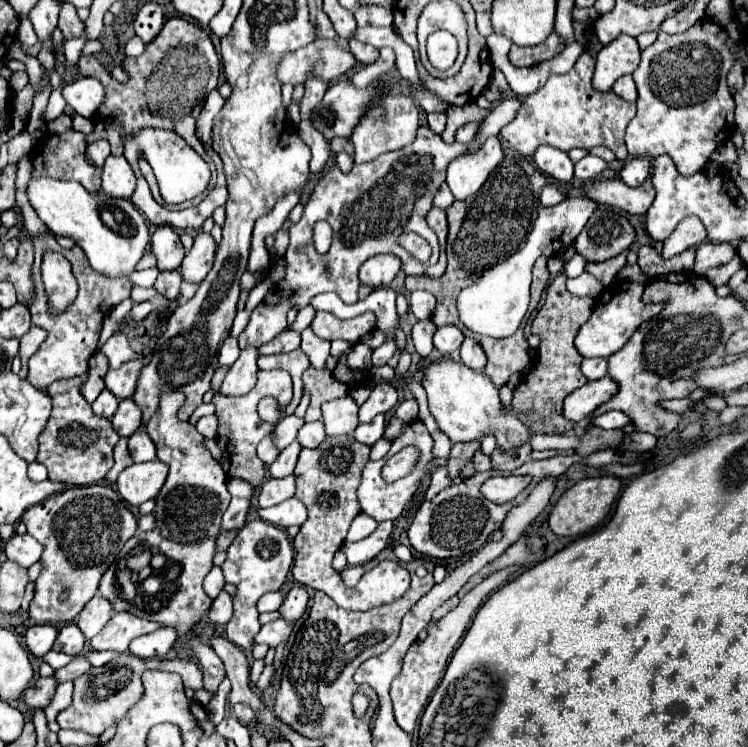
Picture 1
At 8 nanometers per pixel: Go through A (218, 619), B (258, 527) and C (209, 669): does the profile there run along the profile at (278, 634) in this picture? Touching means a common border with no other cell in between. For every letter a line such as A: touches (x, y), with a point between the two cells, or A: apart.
A: apart
B: touches (255, 634)
C: apart

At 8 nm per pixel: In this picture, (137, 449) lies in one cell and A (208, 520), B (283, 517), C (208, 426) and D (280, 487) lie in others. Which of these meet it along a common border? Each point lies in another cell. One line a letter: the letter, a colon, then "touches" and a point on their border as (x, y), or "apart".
A: touches (152, 441)
B: apart
C: apart
D: apart

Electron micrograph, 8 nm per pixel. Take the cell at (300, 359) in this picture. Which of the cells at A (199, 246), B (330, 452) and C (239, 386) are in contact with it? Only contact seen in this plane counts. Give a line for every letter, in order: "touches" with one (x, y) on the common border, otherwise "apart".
A: apart
B: apart
C: touches (256, 362)

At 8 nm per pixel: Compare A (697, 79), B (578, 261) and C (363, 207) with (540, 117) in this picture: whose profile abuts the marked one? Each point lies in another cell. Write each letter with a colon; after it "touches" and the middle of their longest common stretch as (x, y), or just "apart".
A: touches (626, 127)
B: apart
C: touches (513, 118)

